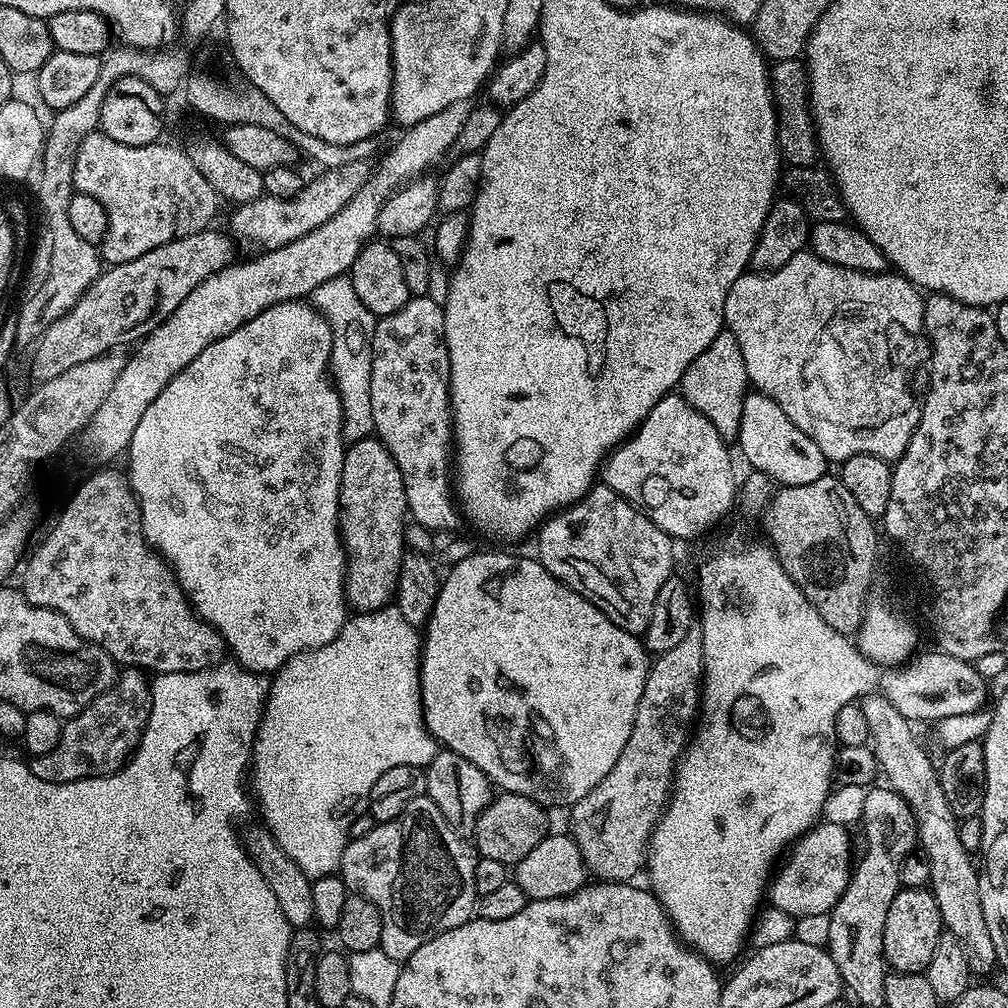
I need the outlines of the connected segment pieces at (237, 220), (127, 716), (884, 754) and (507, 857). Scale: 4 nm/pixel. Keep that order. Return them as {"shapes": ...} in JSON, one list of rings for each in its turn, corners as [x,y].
{"shapes":[[[[352,158],[347,162],[349,164],[340,164],[313,180],[309,179],[294,198],[274,198],[265,194],[249,204],[233,207],[227,231],[236,242],[245,240],[260,252],[273,252],[275,248],[310,234],[310,230],[318,230],[322,222],[330,222],[330,218],[334,218],[334,214],[338,214],[338,210],[342,210],[342,206],[346,206],[346,202],[350,202],[350,198],[354,198],[354,194],[358,194],[372,177],[374,168],[368,165],[367,159]]],[[[125,669],[116,684],[96,696],[84,711],[69,717],[58,746],[50,754],[35,756],[29,761],[31,772],[42,781],[65,784],[108,776],[123,768],[140,744],[152,708],[151,685],[143,676],[139,669]]],[[[867,694],[865,696],[860,697],[858,701],[860,709],[862,710],[862,714],[864,717],[866,717],[866,726],[868,727],[868,739],[870,741],[870,747],[872,751],[876,753],[876,762],[879,771],[882,773],[883,779],[884,776],[886,779],[888,779],[885,780],[887,787],[891,788],[893,792],[898,793],[899,796],[907,802],[913,814],[916,816],[916,833],[918,835],[918,844],[919,847],[922,849],[924,856],[926,858],[930,858],[930,878],[932,879],[930,891],[934,899],[938,902],[938,910],[940,911],[940,917],[944,919],[945,929],[947,929],[947,931],[950,933],[952,939],[963,945],[964,951],[969,957],[971,957],[973,961],[975,961],[975,963],[977,960],[977,962],[980,963],[982,967],[992,968],[996,964],[996,944],[994,941],[992,941],[992,932],[990,929],[988,929],[987,918],[984,917],[984,900],[982,897],[980,897],[980,880],[982,884],[982,876],[981,873],[980,876],[978,873],[976,873],[976,864],[974,861],[972,861],[974,860],[973,853],[968,852],[965,846],[962,846],[962,841],[959,837],[959,828],[961,821],[954,814],[954,810],[950,810],[950,802],[946,802],[946,794],[942,794],[942,786],[940,785],[940,778],[938,775],[937,765],[934,763],[934,760],[932,764],[931,758],[928,757],[922,749],[920,749],[920,740],[918,737],[916,737],[916,732],[914,729],[912,729],[911,722],[908,721],[907,718],[904,717],[903,714],[900,713],[899,710],[896,709],[895,706],[892,705],[886,697],[880,695],[881,694]]],[[[501,791],[493,795],[482,810],[476,823],[474,848],[480,856],[494,858],[494,862],[514,866],[550,834],[550,816],[545,805],[534,802],[522,794]]]]}

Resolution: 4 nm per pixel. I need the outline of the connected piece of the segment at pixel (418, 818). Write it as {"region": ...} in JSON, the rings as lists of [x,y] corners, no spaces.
{"region":[[[428,795],[414,798],[398,818],[381,820],[371,825],[369,832],[353,835],[340,859],[338,874],[344,880],[349,893],[365,896],[382,914],[382,938],[379,948],[390,958],[406,961],[418,946],[430,942],[446,930],[454,930],[473,919],[478,904],[474,886],[474,866],[478,859],[473,845],[463,835],[454,831],[450,822],[442,818],[442,810],[434,806]]]}

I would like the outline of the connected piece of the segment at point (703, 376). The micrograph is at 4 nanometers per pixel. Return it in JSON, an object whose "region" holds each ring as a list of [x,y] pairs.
{"region":[[[721,330],[714,342],[710,342],[710,346],[706,346],[706,350],[702,350],[702,354],[698,354],[690,366],[686,366],[686,374],[682,374],[678,385],[679,395],[690,402],[690,406],[694,406],[702,418],[710,421],[710,426],[718,430],[725,442],[735,441],[739,437],[742,402],[749,391],[750,381],[746,374],[746,362],[742,362],[742,346],[738,346],[738,338],[727,330]]]}

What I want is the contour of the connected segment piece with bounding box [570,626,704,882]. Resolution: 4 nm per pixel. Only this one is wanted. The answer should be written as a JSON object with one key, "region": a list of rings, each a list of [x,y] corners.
{"region":[[[694,626],[674,650],[659,653],[651,661],[646,678],[646,686],[642,690],[642,698],[638,702],[638,714],[634,714],[634,730],[630,730],[630,738],[618,758],[614,762],[614,770],[586,794],[578,803],[571,805],[570,835],[575,840],[582,854],[584,864],[589,873],[600,882],[628,882],[633,879],[636,871],[643,869],[646,864],[648,839],[660,821],[668,798],[672,794],[672,785],[676,775],[676,765],[684,754],[684,749],[690,743],[694,725],[700,711],[702,681],[704,679],[704,643],[702,630]]]}

